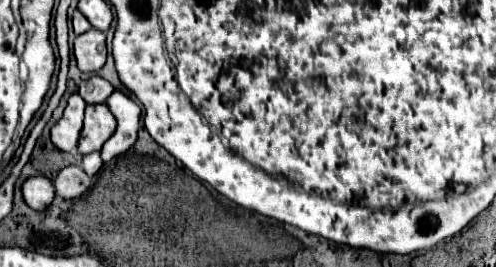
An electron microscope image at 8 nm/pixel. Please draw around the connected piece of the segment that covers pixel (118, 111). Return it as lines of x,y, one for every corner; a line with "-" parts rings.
115,90
107,98
105,104
111,110
111,114
115,116
115,120
117,120
115,134
101,148
103,162
109,162
111,158
127,152
135,144
137,130
139,130
139,114
141,114
141,108
129,96
125,96
119,90

